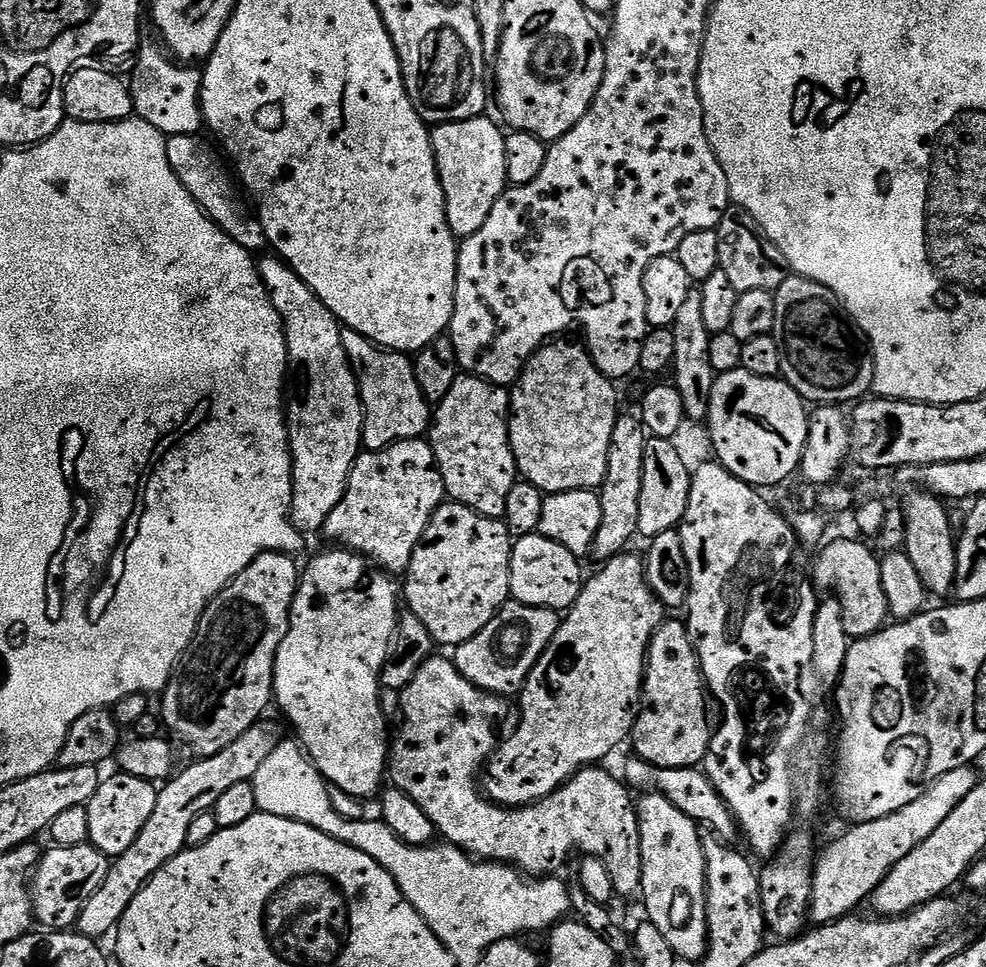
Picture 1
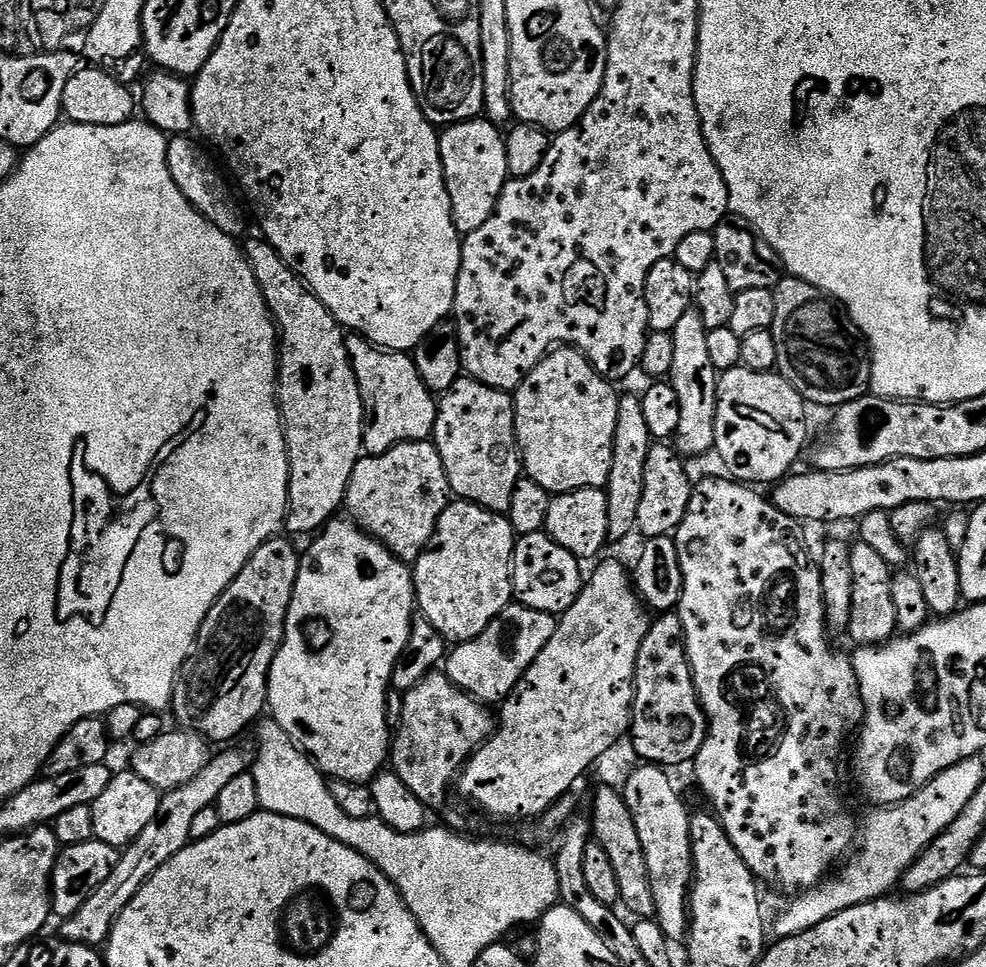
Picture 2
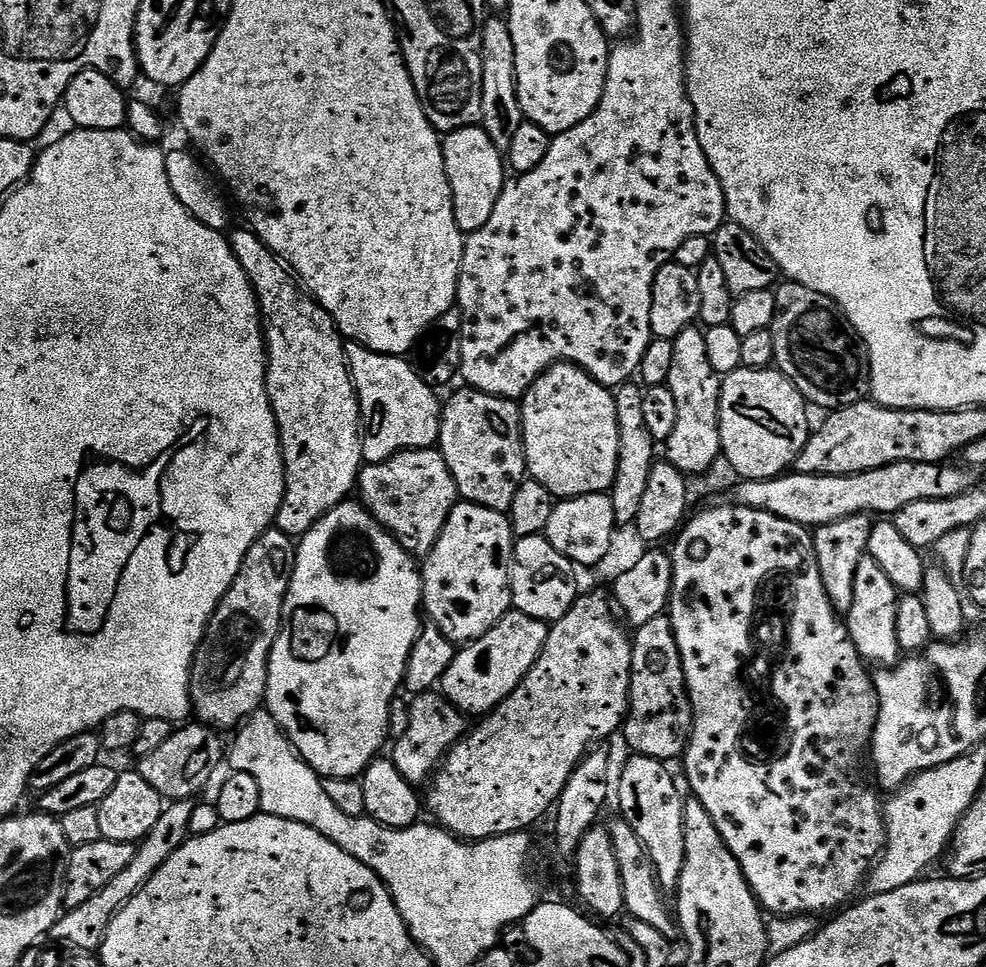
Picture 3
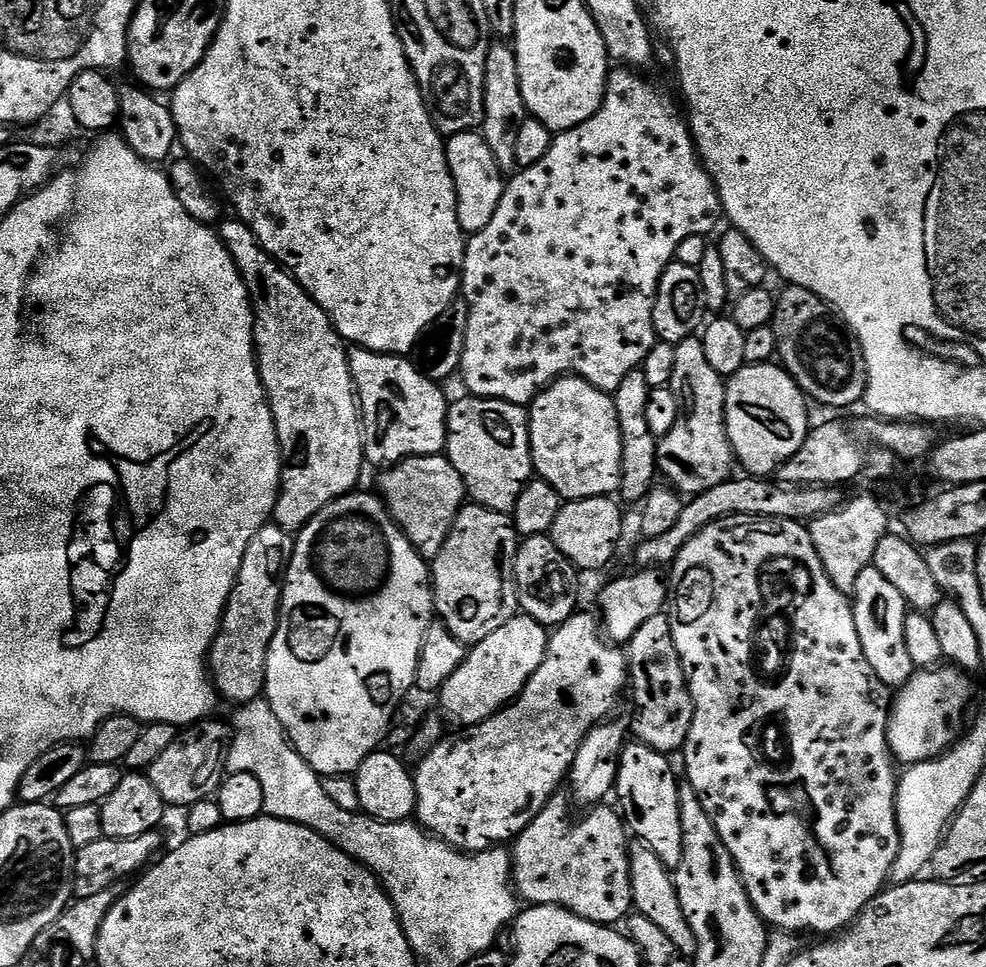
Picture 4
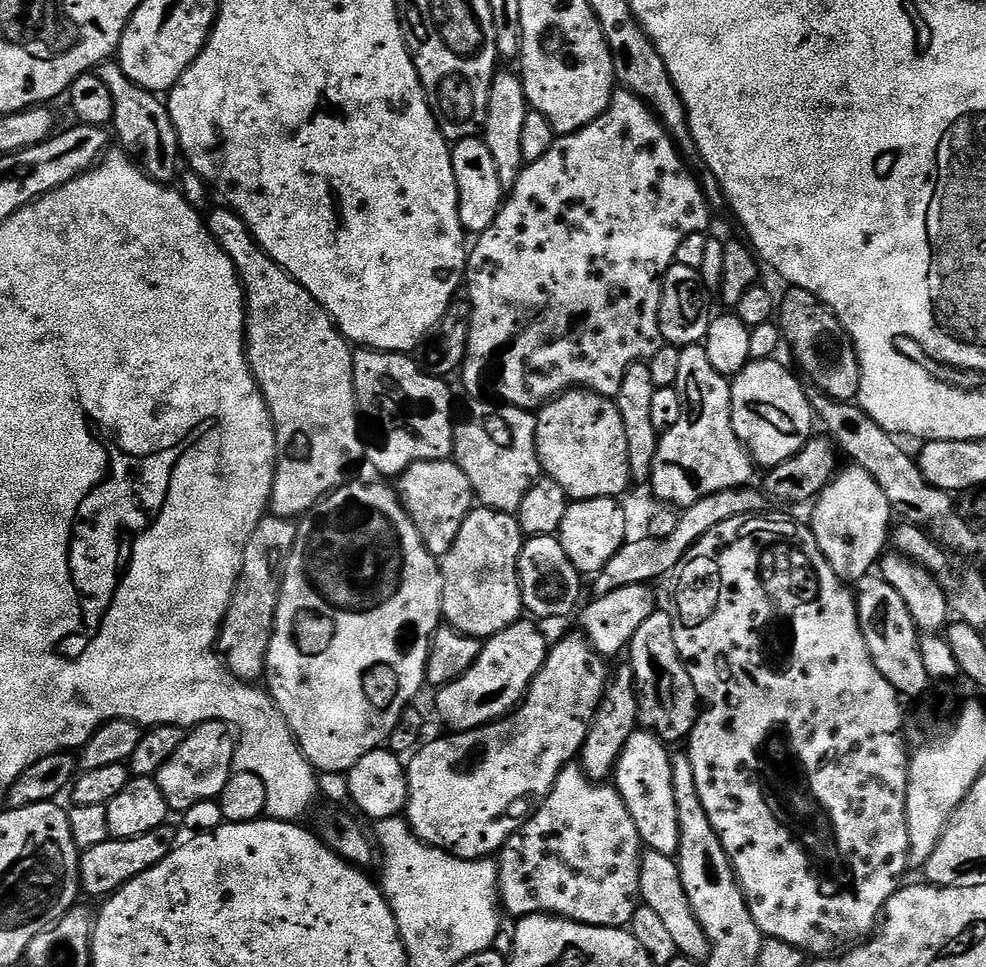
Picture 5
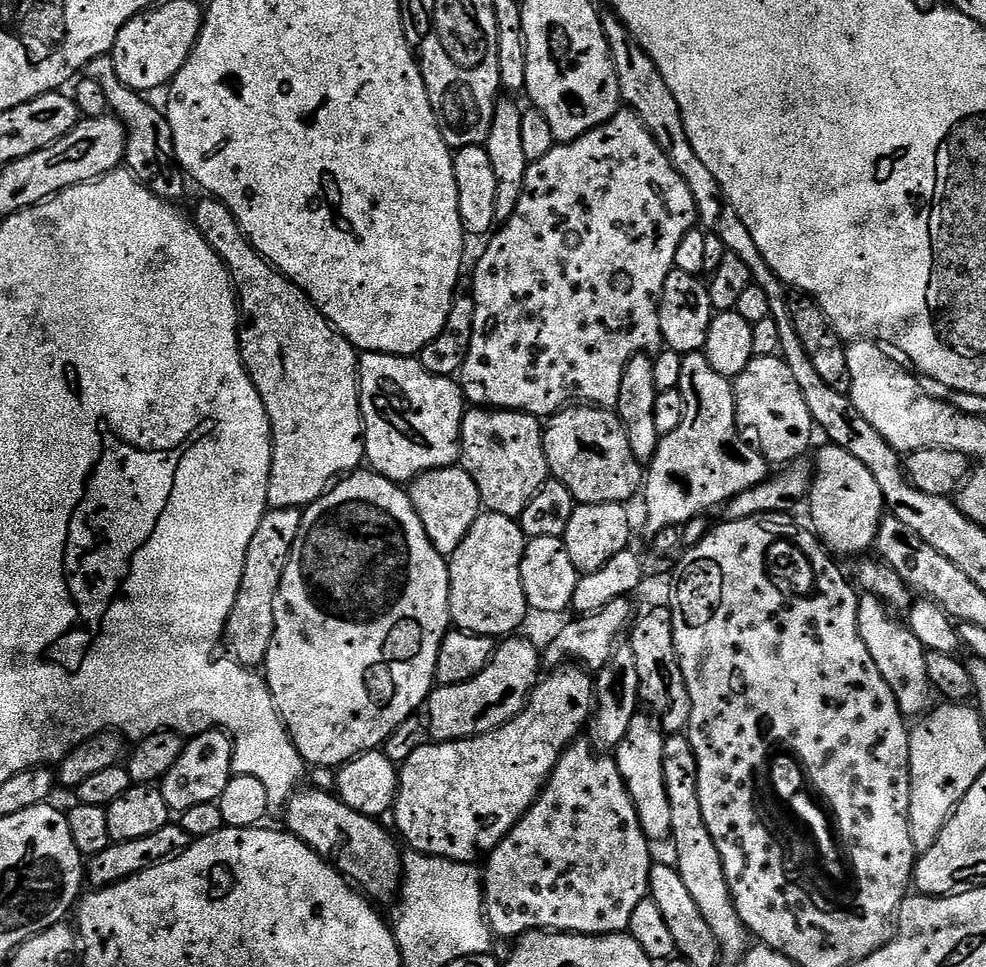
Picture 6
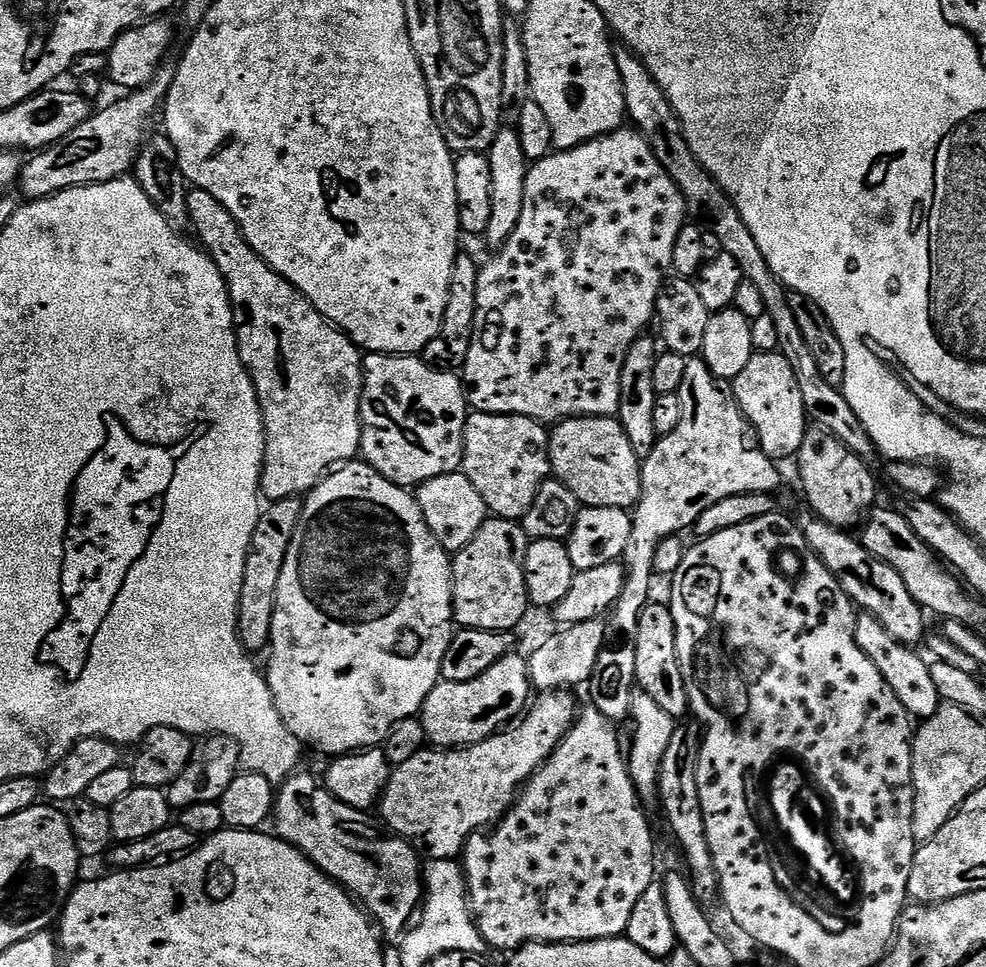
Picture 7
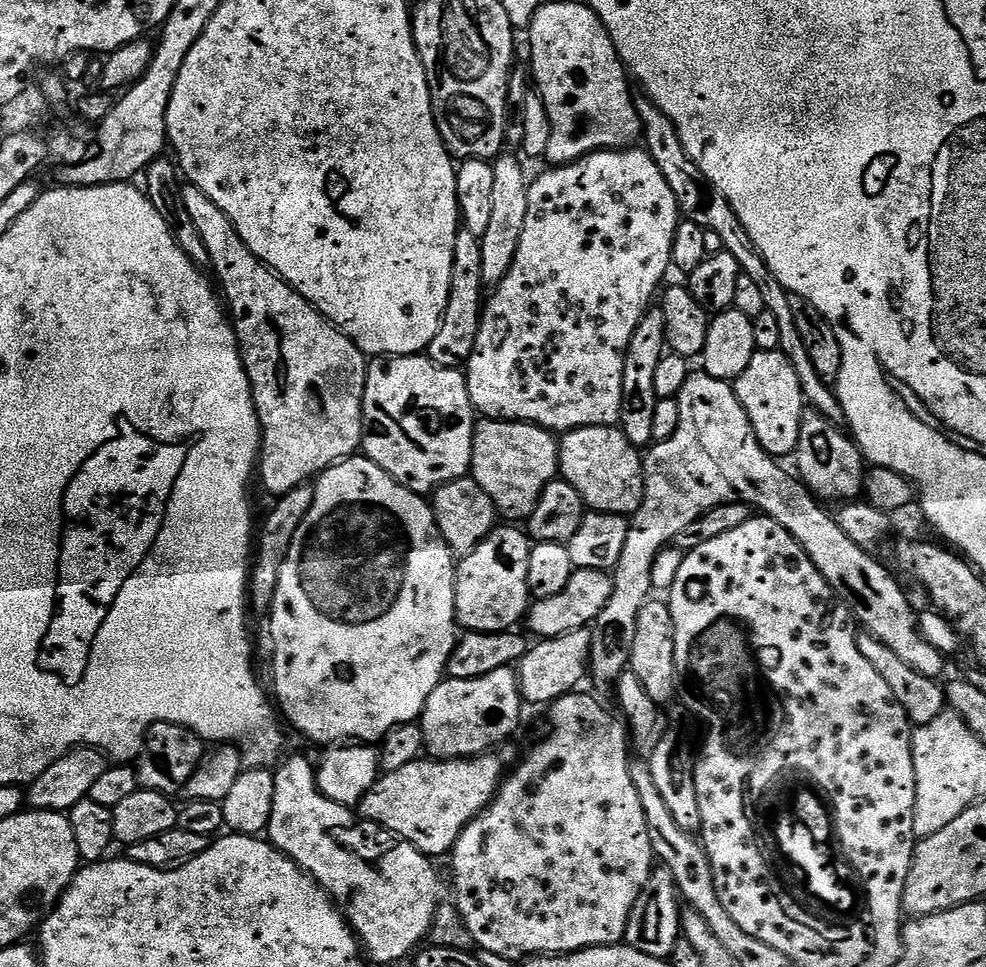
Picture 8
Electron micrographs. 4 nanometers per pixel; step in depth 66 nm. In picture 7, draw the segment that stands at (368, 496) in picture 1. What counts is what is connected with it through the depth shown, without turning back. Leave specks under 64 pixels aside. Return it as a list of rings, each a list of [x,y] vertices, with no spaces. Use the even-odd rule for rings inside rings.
[[[462,470],[430,478],[415,489],[414,495],[422,510],[422,518],[426,518],[426,526],[430,526],[434,538],[438,538],[438,542],[450,554],[462,551],[490,516],[486,502],[482,502],[482,494],[478,494],[474,482],[470,482]]]

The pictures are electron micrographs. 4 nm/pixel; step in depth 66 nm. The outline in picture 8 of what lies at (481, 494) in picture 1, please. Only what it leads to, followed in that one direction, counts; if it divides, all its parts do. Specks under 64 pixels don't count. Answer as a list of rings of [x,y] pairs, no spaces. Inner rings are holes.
[[[481,419],[476,426],[476,433],[472,439],[471,479],[486,490],[486,494],[494,502],[497,513],[501,517],[509,516],[509,521],[520,522],[527,518],[534,510],[542,490],[554,479],[557,479],[560,466],[560,449],[558,440],[547,428],[540,428],[534,422],[523,424],[517,420],[485,420]]]

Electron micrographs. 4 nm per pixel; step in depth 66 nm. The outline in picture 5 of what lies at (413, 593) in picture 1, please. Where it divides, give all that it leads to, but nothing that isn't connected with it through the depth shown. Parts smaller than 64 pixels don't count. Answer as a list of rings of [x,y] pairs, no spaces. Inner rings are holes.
[[[473,507],[458,530],[458,538],[454,538],[454,546],[439,561],[442,616],[447,623],[468,636],[487,638],[521,619],[525,606],[520,593],[520,552],[525,539],[513,513]]]

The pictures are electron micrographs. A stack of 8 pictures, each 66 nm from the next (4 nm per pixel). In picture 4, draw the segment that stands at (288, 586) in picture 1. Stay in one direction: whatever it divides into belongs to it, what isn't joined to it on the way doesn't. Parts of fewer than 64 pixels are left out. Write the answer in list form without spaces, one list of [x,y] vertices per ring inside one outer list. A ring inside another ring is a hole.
[[[275,522],[265,524],[242,558],[242,566],[236,575],[236,585],[232,587],[230,598],[220,619],[220,629],[208,652],[207,667],[215,691],[220,692],[237,706],[251,704],[261,699],[264,690],[264,675],[268,651],[280,625],[280,593],[284,587],[284,577],[288,575],[288,564],[296,545],[293,533],[279,528]]]

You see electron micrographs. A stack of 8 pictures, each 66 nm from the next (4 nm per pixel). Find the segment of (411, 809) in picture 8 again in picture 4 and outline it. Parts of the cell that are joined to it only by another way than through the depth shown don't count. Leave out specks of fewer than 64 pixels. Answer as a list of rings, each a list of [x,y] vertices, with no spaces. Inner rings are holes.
[[[584,610],[577,611],[565,622],[559,625],[548,637],[548,649],[542,658],[542,662],[538,666],[538,670],[534,670],[534,674],[526,682],[526,686],[521,690],[520,695],[508,704],[502,711],[496,712],[488,720],[484,720],[480,724],[473,724],[464,732],[456,741],[441,739],[440,743],[434,745],[432,749],[424,756],[419,757],[420,765],[414,768],[414,779],[416,782],[416,815],[421,828],[427,830],[436,839],[444,841],[445,844],[451,844],[453,848],[467,853],[475,853],[486,851],[493,846],[503,845],[506,841],[515,841],[522,830],[526,830],[526,826],[530,826],[530,822],[535,818],[544,807],[547,806],[549,800],[557,795],[560,783],[564,784],[567,774],[572,769],[574,762],[574,754],[578,754],[578,746],[582,746],[582,742],[586,738],[586,734],[590,734],[590,730],[598,724],[603,724],[609,719],[608,716],[616,708],[616,703],[620,700],[620,691],[625,691],[626,685],[629,683],[630,673],[628,670],[628,657],[617,645],[609,642],[602,635],[602,624],[599,619],[596,620],[590,613]]]

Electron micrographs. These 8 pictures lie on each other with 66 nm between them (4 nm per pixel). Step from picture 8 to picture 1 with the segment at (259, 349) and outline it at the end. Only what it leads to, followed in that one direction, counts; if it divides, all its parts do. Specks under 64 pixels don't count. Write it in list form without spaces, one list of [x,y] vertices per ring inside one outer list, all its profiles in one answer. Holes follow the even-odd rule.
[[[275,254],[259,257],[260,281],[266,286],[272,299],[274,310],[284,323],[284,337],[288,347],[288,370],[290,391],[286,400],[286,423],[288,425],[288,445],[292,451],[292,514],[293,526],[302,534],[319,533],[326,518],[342,502],[348,479],[357,456],[362,451],[364,438],[364,407],[360,401],[360,388],[356,384],[356,374],[342,346],[342,325],[330,309],[318,299],[298,278],[298,274],[285,260]]]

